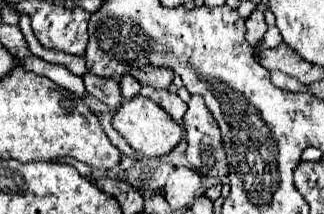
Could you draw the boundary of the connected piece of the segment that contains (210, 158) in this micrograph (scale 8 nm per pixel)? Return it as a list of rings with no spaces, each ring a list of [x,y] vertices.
[[[192,94],[188,100],[188,112],[184,116],[186,128],[186,158],[204,176],[226,178],[226,160],[222,150],[220,128],[206,108],[202,96]]]

